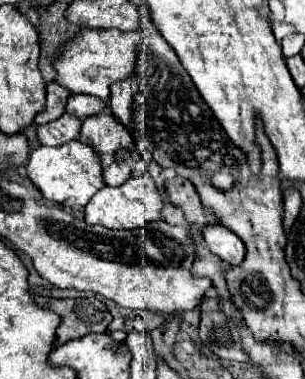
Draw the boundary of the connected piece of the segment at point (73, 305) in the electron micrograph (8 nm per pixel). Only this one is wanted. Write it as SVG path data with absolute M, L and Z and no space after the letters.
M76 298L76 300L52 300L48 310L60 316L60 326L56 330L56 346L68 340L82 338L92 332L106 332L112 316L106 306L96 298Z

